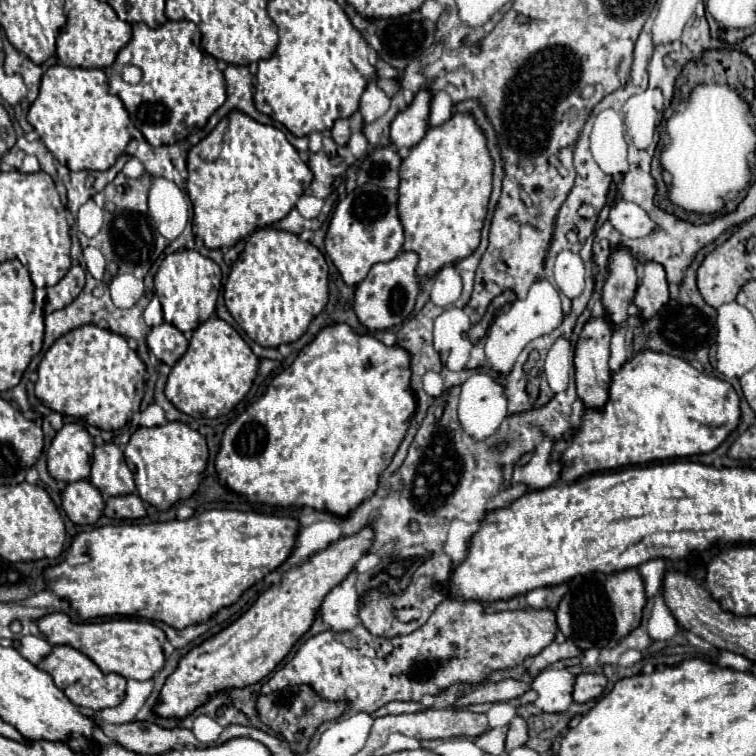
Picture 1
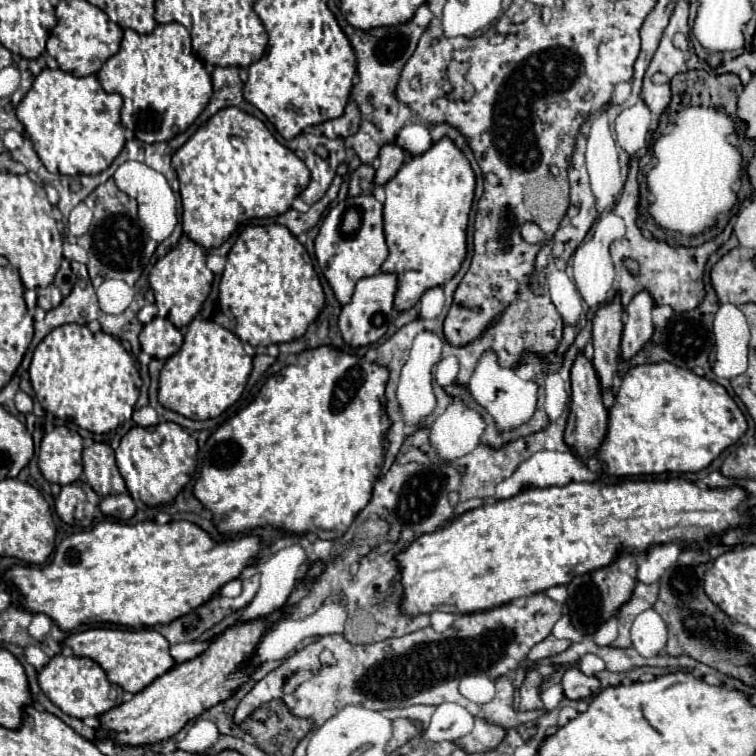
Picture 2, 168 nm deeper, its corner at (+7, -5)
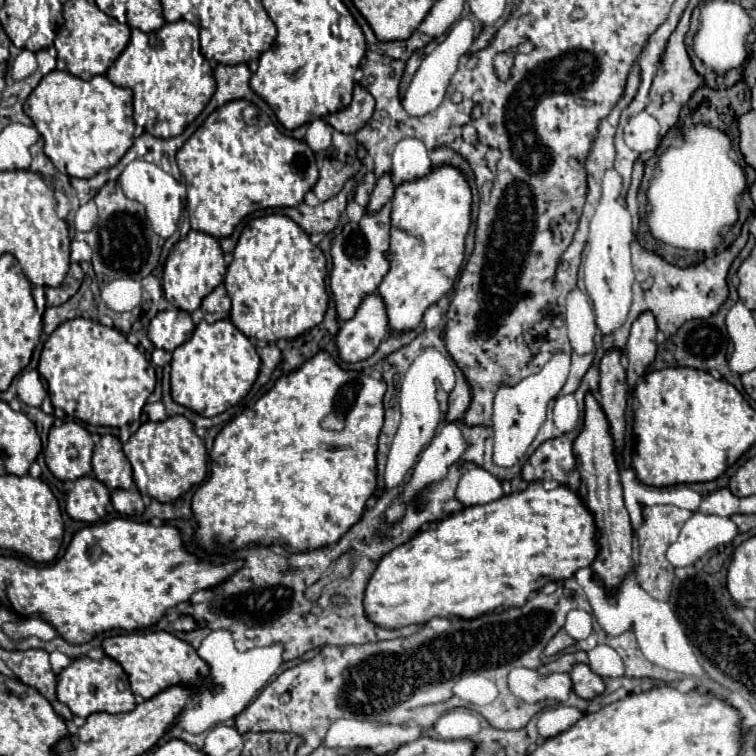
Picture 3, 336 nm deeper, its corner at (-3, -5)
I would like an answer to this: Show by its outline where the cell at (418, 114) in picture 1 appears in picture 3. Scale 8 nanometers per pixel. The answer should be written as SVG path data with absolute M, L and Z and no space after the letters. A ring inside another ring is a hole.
M382 175L370 195L370 203L366 207L368 213L376 213L382 209L384 203L388 203L394 195L394 183L392 183L392 175Z

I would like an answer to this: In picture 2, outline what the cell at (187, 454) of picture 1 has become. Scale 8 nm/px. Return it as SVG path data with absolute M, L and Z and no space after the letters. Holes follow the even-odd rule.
M158 423L154 427L132 427L116 449L116 463L126 481L128 493L150 507L172 503L196 469L194 455L198 443L176 423Z

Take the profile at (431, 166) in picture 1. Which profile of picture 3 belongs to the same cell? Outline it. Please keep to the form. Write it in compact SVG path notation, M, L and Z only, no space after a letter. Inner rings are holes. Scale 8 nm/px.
M450 165L438 167L422 179L402 183L396 187L392 197L392 215L390 215L390 247L388 247L390 271L386 273L384 281L378 287L378 295L384 301L388 327L392 333L400 335L412 331L422 321L424 311L430 305L438 303L454 287L454 279L464 259L464 239L470 229L470 203L472 203L472 193L466 177Z

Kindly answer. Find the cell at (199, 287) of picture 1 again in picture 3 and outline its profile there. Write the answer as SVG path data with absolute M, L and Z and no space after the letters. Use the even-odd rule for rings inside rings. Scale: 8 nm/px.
M190 231L184 239L180 239L166 263L164 263L164 271L162 271L162 289L166 299L178 307L184 309L188 313L192 313L194 309L200 307L202 299L222 283L226 273L226 265L224 265L224 253L220 249L220 241L208 233L202 231Z

